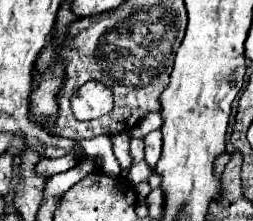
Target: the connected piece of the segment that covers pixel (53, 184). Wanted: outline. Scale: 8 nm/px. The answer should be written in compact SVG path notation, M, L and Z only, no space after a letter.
M86 158L74 168L52 176L45 186L42 202L47 201L51 197L61 197L76 182L90 174L96 168L96 164L98 164L98 160Z

